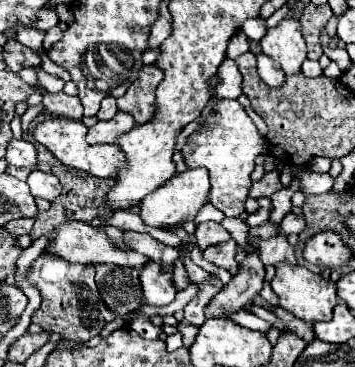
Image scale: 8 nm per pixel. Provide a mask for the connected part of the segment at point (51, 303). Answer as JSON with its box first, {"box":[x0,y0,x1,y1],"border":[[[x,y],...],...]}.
{"box":[27,252,115,340],"border":[[[43,252],[29,268],[27,280],[41,292],[41,306],[33,312],[31,322],[39,324],[47,332],[57,332],[63,338],[83,340],[93,338],[101,326],[111,322],[115,316],[105,308],[105,302],[99,300],[99,308],[95,310],[95,266],[93,264],[71,264],[53,256],[51,252]]]}

